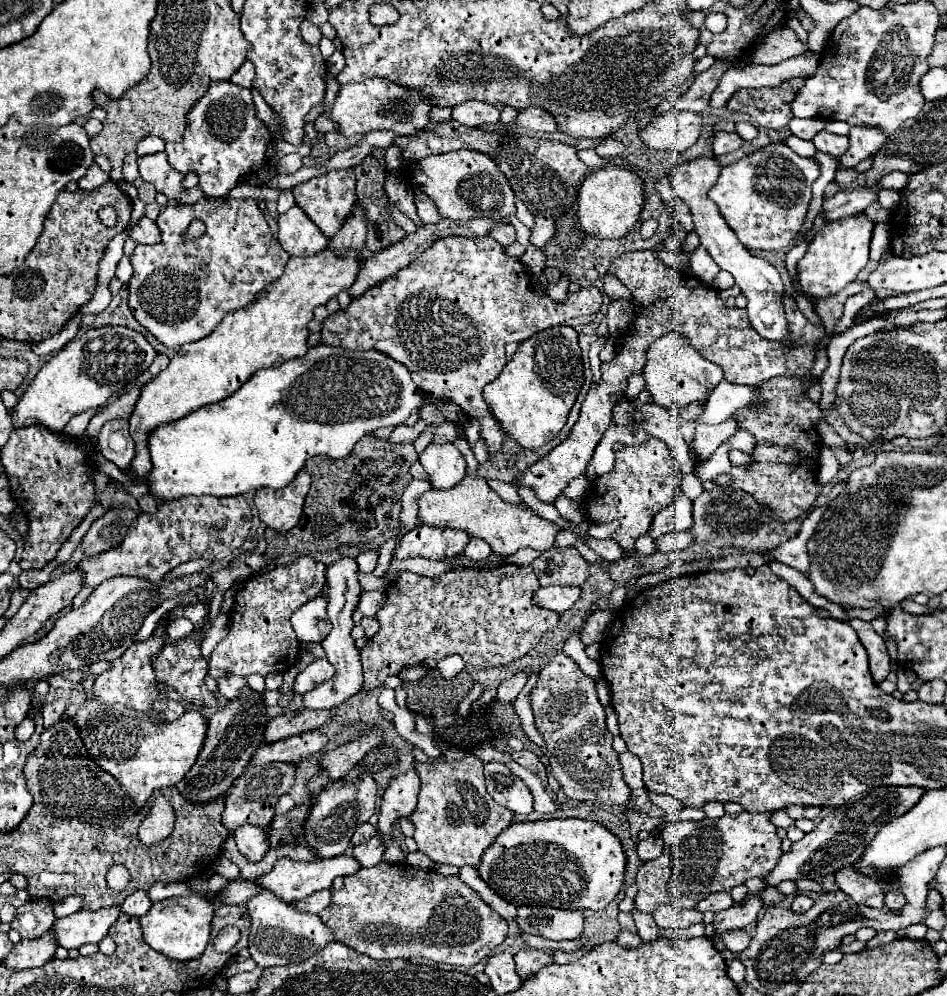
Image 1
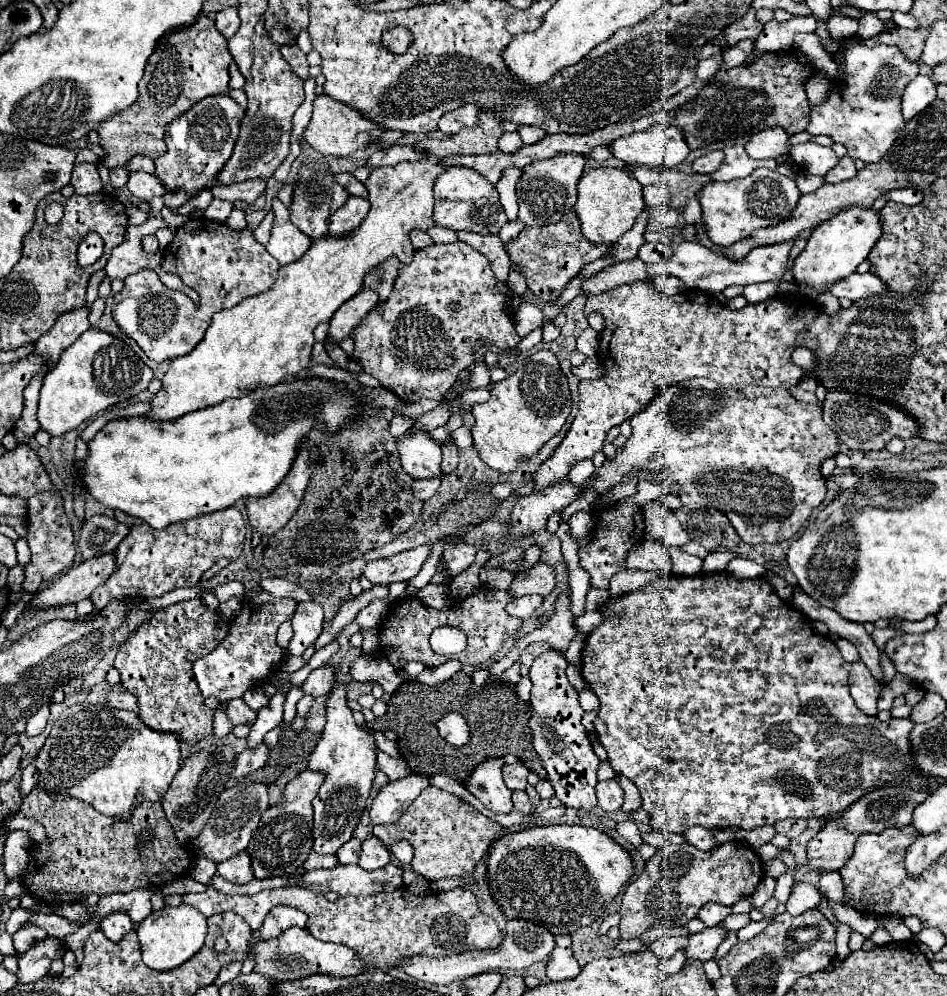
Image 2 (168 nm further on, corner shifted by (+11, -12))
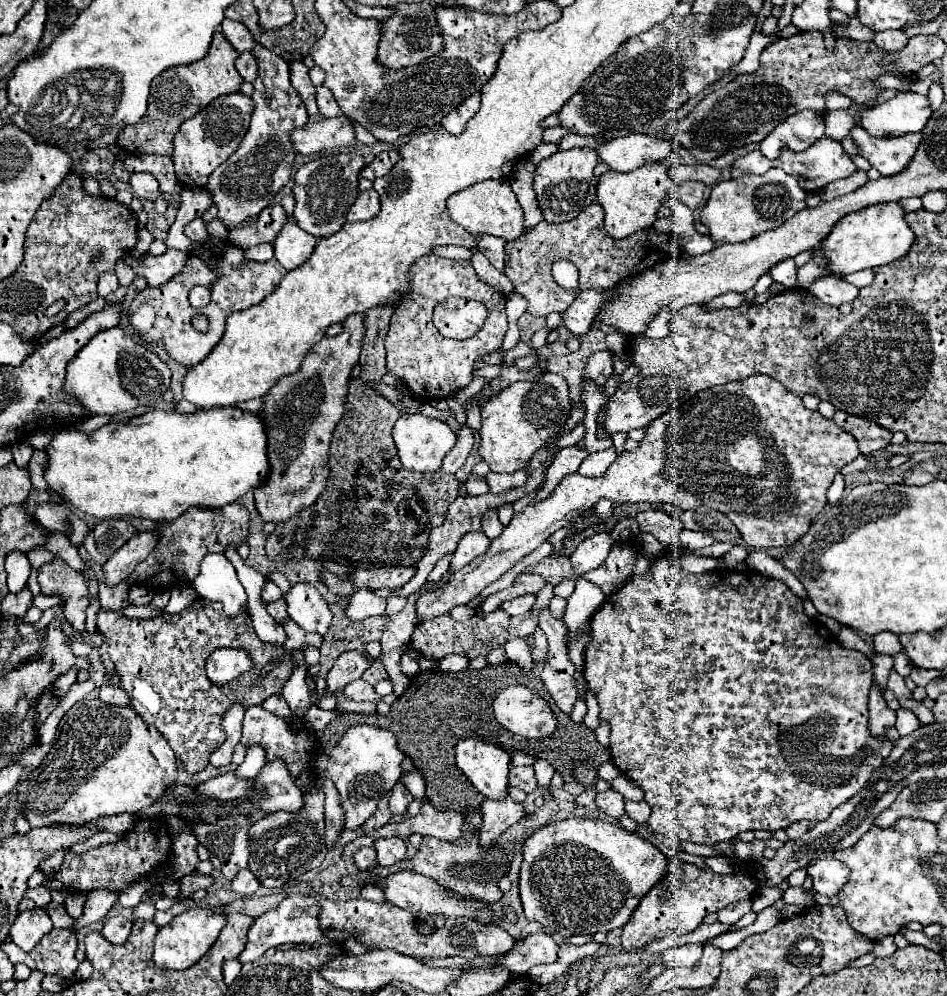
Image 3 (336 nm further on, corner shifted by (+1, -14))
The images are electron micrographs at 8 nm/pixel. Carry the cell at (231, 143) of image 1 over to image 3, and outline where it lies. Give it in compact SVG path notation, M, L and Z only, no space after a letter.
M234 92L228 96L220 96L212 100L202 112L192 116L190 120L184 120L176 138L174 138L174 168L180 184L192 188L204 188L208 182L208 176L216 166L220 166L230 154L234 154L248 130L250 116L252 116L252 98Z

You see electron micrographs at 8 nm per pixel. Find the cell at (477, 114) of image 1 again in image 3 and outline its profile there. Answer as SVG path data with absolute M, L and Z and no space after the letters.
M472 94L470 98L466 98L466 102L462 102L462 106L454 108L446 118L442 118L442 126L450 134L462 134L466 122L478 112L478 108L480 108L480 94Z

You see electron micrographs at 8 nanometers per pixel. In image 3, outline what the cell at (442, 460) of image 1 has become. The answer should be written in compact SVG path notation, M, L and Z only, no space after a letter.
M402 414L398 418L398 422L394 424L392 436L394 436L402 464L414 472L436 472L436 470L440 470L446 452L450 448L454 448L454 444L456 444L456 434L452 432L452 428L446 422L440 422L436 418L428 418L424 414Z

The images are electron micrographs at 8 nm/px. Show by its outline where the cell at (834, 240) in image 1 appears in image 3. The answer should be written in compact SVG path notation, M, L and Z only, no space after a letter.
M882 202L874 206L866 206L858 212L850 212L840 218L830 236L822 242L824 256L830 262L834 274L850 274L866 268L876 268L890 264L898 258L904 258L914 244L914 234L904 220L904 208L898 202Z

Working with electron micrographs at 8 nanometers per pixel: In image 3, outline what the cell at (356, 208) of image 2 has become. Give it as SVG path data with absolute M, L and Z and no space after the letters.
M372 188L372 190L366 190L366 192L358 194L356 202L352 204L352 208L346 214L346 220L348 222L362 222L362 220L374 218L378 212L380 212L380 196Z

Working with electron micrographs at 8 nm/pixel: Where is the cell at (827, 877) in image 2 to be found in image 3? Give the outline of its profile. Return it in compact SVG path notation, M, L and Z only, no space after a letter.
M836 858L830 860L818 860L808 866L808 876L814 882L814 890L824 896L836 896L838 890L846 884L848 868L840 864Z

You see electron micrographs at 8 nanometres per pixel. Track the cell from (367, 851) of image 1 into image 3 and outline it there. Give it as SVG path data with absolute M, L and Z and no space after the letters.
M380 838L374 848L378 852L378 866L392 866L406 858L406 844L402 838Z

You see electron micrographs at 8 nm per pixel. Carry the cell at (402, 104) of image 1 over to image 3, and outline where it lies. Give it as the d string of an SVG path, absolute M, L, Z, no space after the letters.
M346 116L340 118L324 118L316 122L308 122L302 128L294 128L290 132L290 140L296 154L314 154L322 150L336 150L342 146L356 144L354 130L350 126L352 120Z

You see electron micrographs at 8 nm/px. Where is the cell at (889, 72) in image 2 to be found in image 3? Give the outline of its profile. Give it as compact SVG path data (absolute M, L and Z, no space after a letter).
M852 128L850 136L860 146L860 154L870 160L870 164L882 174L882 176L894 176L902 172L902 168L908 166L908 162L914 158L922 134L906 134L900 138L874 138L866 134L862 128Z

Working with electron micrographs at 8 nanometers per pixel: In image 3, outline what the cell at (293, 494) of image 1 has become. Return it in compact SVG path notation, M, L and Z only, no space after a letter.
M364 314L350 316L342 334L322 338L314 346L296 374L280 378L264 396L260 418L268 436L270 474L262 486L254 488L256 508L264 522L284 522L308 508L324 490L328 478L328 446L334 426L342 418L344 398L352 368L358 364L364 334Z

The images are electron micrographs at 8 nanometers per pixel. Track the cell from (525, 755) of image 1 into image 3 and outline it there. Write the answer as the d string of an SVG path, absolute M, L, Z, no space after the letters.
M512 766L510 768L510 784L522 788L528 794L534 792L538 788L534 768L530 768L530 766Z

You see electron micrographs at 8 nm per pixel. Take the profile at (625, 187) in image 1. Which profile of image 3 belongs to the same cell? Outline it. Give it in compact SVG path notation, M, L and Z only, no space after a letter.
M662 162L658 164L646 164L634 172L612 172L608 170L606 174L600 176L598 182L598 204L604 208L606 218L604 218L604 226L606 232L620 240L626 238L638 230L644 230L648 226L652 226L658 220L658 208L662 206L664 198L672 196L676 192L676 184L670 180L670 176L666 174L666 168Z

